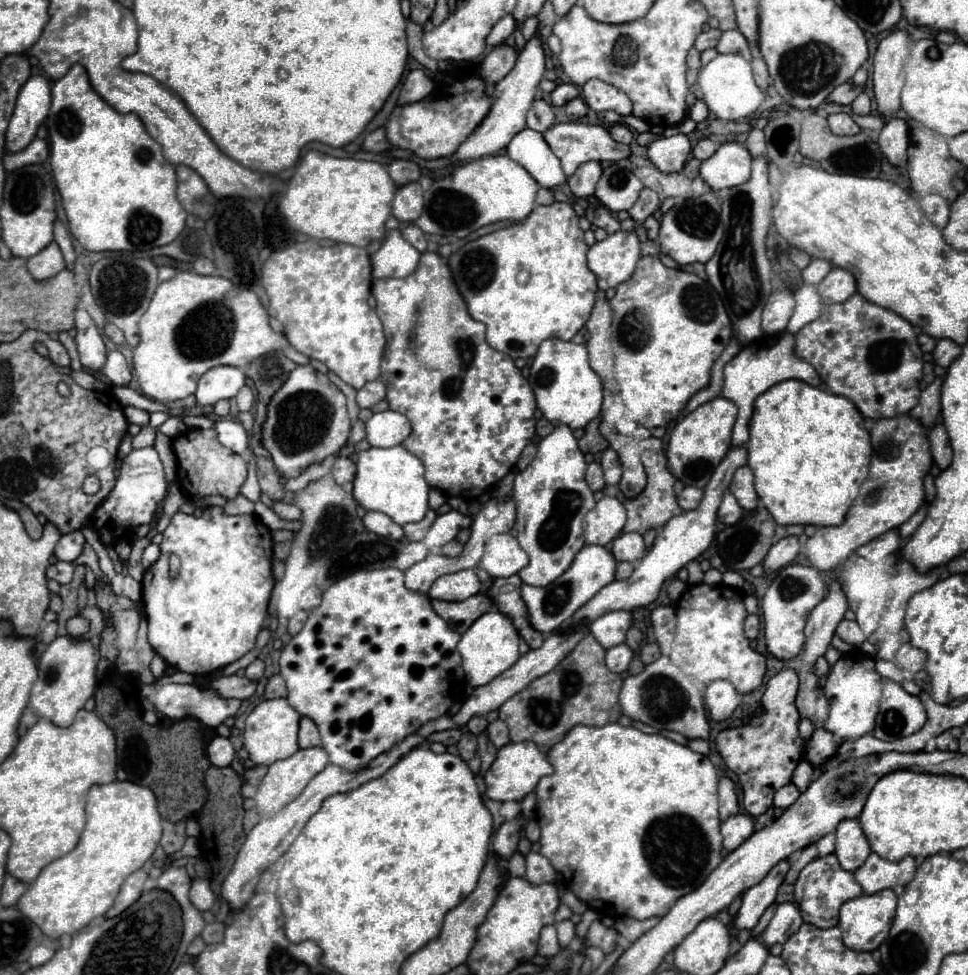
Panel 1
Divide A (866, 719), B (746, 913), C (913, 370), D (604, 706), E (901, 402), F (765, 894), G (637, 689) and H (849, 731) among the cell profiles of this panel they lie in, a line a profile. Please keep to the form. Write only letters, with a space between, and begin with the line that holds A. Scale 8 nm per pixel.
A H
B F
C E
D
G

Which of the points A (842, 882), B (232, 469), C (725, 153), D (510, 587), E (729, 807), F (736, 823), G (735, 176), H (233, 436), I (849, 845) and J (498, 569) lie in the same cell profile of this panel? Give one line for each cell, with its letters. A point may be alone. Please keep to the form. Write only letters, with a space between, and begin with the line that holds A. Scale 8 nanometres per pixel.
A
B
C G
D
E
F
H
I
J

